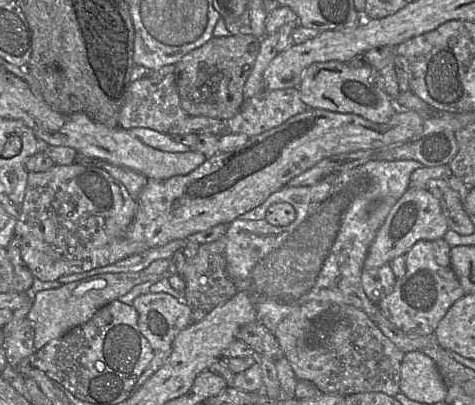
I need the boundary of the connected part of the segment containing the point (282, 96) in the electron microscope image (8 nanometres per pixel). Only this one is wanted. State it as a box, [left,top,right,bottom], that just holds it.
[225,87,307,136]

